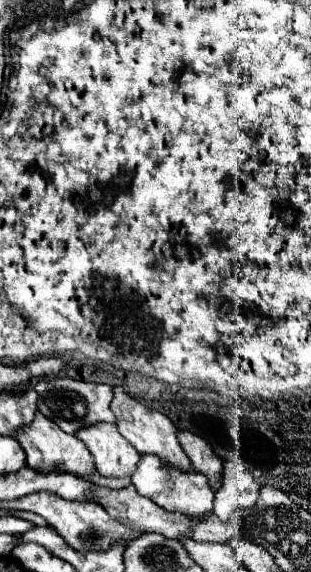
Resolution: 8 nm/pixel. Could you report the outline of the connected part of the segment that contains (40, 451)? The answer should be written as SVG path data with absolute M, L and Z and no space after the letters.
M37 412L35 420L31 424L27 424L27 428L23 428L23 432L19 432L17 442L23 446L23 450L27 454L27 466L29 468L47 470L47 468L53 468L57 464L65 472L75 472L75 474L85 476L87 480L91 480L95 484L101 484L101 486L107 486L107 488L125 488L125 486L131 484L129 476L125 476L125 478L105 478L105 476L97 474L95 466L93 466L93 458L91 458L89 450L85 448L85 444L75 434L63 432L55 422L47 420L41 412Z

